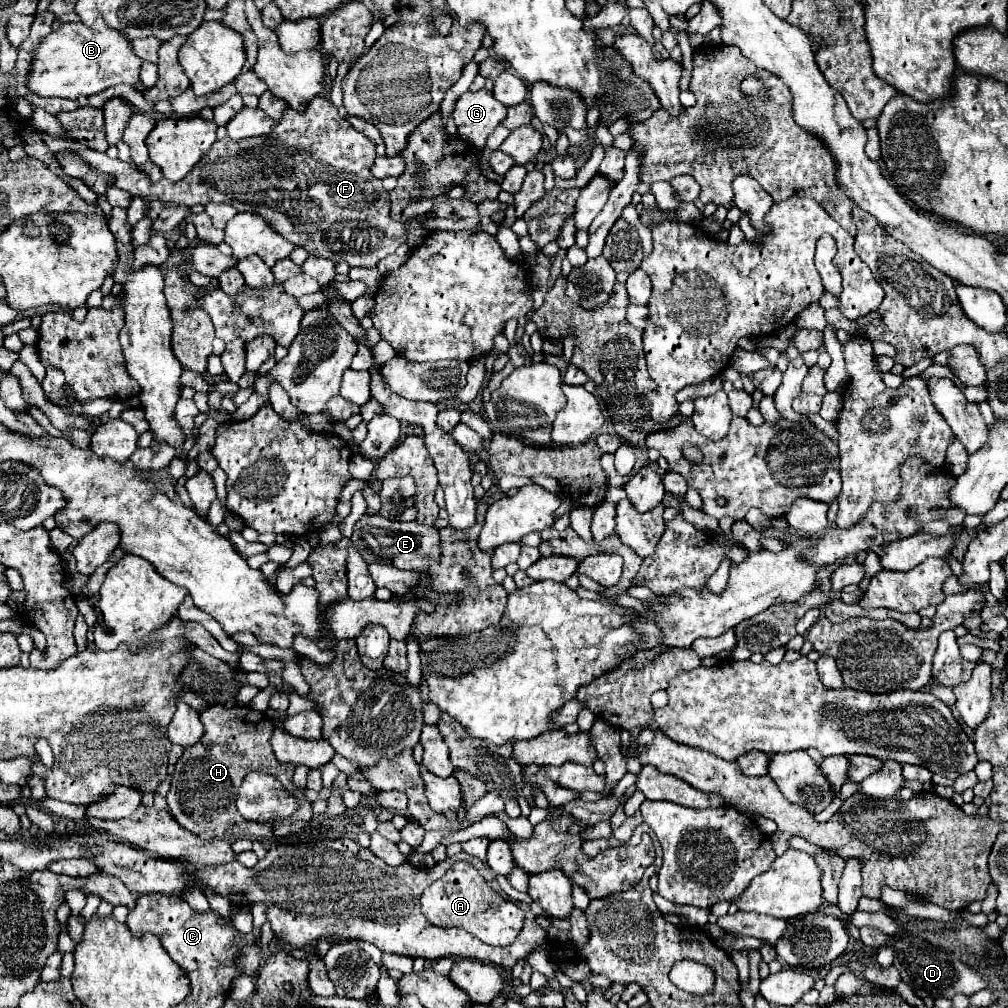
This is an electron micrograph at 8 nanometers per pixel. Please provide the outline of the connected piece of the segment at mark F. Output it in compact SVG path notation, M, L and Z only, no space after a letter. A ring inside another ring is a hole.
M314 97L306 111L298 113L296 109L286 107L282 119L266 137L256 139L240 139L232 141L224 137L212 145L212 149L202 157L202 161L182 179L182 181L158 181L154 183L154 199L164 203L178 205L208 205L208 203L224 203L228 201L238 211L252 211L266 219L266 223L280 231L294 245L306 247L308 253L316 257L330 257L334 263L348 261L350 267L376 267L380 259L394 253L402 241L404 229L402 223L394 223L388 215L390 199L382 187L382 181L370 173L374 165L376 149L370 137L358 133L346 119L338 115L338 109L326 97ZM258 173L266 173L260 177ZM358 227L378 229L380 235L364 235Z

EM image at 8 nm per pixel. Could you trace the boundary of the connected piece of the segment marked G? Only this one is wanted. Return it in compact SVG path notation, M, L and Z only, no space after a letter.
M480 89L474 93L466 91L456 99L452 111L458 135L476 149L484 147L486 137L496 129L496 125L504 117L506 117L506 107L498 103L494 93L488 89Z

